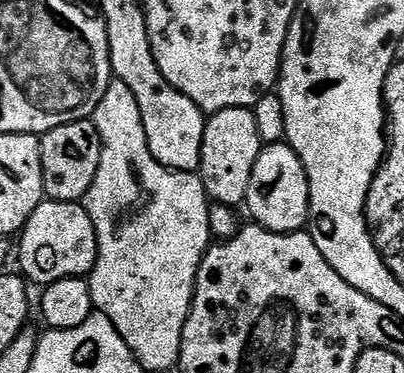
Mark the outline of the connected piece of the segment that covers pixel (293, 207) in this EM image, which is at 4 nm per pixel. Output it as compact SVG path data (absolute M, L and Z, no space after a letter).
M287 142L269 143L261 146L260 156L254 165L254 173L250 173L250 189L246 200L246 208L253 215L255 222L261 227L270 229L274 233L290 233L291 231L305 230L308 222L308 202L310 189L306 169L298 157L298 153Z

